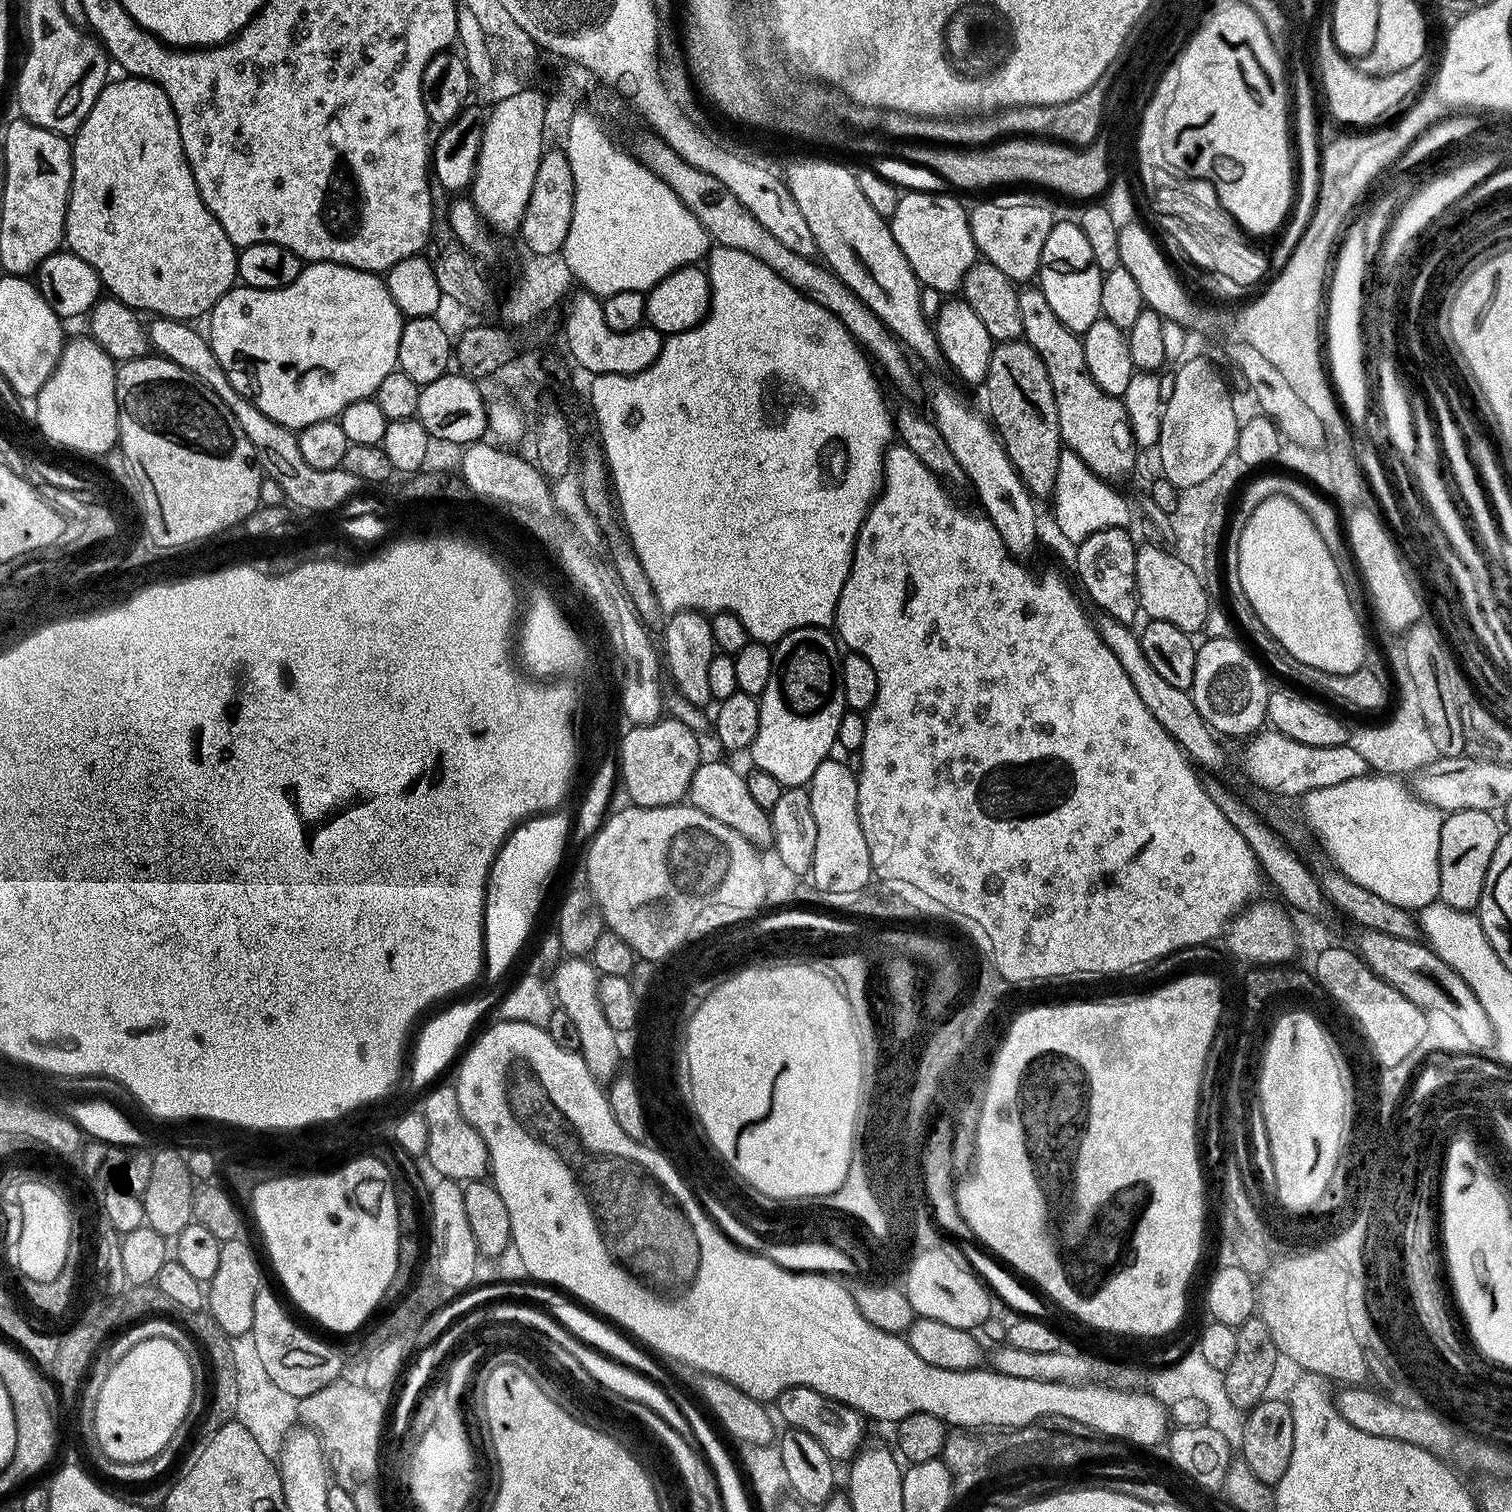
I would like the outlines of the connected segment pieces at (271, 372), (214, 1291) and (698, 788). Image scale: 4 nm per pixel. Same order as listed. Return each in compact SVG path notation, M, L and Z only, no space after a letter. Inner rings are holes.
M312 262L301 267L298 278L285 288L250 288L233 286L229 292L217 302L210 313L206 335L212 345L212 352L217 358L224 356L240 356L242 363L248 367L252 375L254 392L364 392L369 398L375 397L382 380L391 372L397 371L399 338L405 321L400 315L394 298L390 298L388 285L377 273L364 272L361 268L349 268L347 264L331 262Z
M244 1238L223 1241L218 1254L218 1270L214 1270L214 1278L206 1284L206 1310L230 1338L244 1338L251 1333L254 1322L254 1294L258 1294L261 1286L260 1264L256 1261L251 1246Z
M705 759L692 776L687 797L695 808L718 818L720 822L726 822L726 826L738 830L738 834L746 837L751 844L772 844L772 817L762 806L754 802L753 795L747 789L743 771L735 772L730 765L723 764L720 760Z

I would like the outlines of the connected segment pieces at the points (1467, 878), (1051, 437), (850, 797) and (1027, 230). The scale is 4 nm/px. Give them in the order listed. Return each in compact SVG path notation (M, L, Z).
M1458 810L1444 816L1442 834L1438 846L1439 899L1460 911L1472 912L1482 900L1482 886L1486 882L1486 870L1490 870L1490 858L1502 835L1497 817L1482 810Z
M1023 339L997 343L990 354L982 391L988 395L987 415L1025 486L1033 497L1051 497L1056 491L1062 441L1058 406L1044 360Z
M836 759L823 760L807 785L810 810L814 810L814 826L818 826L810 880L818 890L843 894L849 890L868 888L868 879L871 881L874 873L870 850L866 850L866 838L862 838L858 814L858 776L853 769L851 772L842 761Z
M988 200L971 209L968 221L977 253L1002 270L1006 278L1024 286L1039 277L1042 246L1046 246L1046 234L1050 234L1054 223L1050 205L1031 204L1028 200L1016 200L1013 204Z

